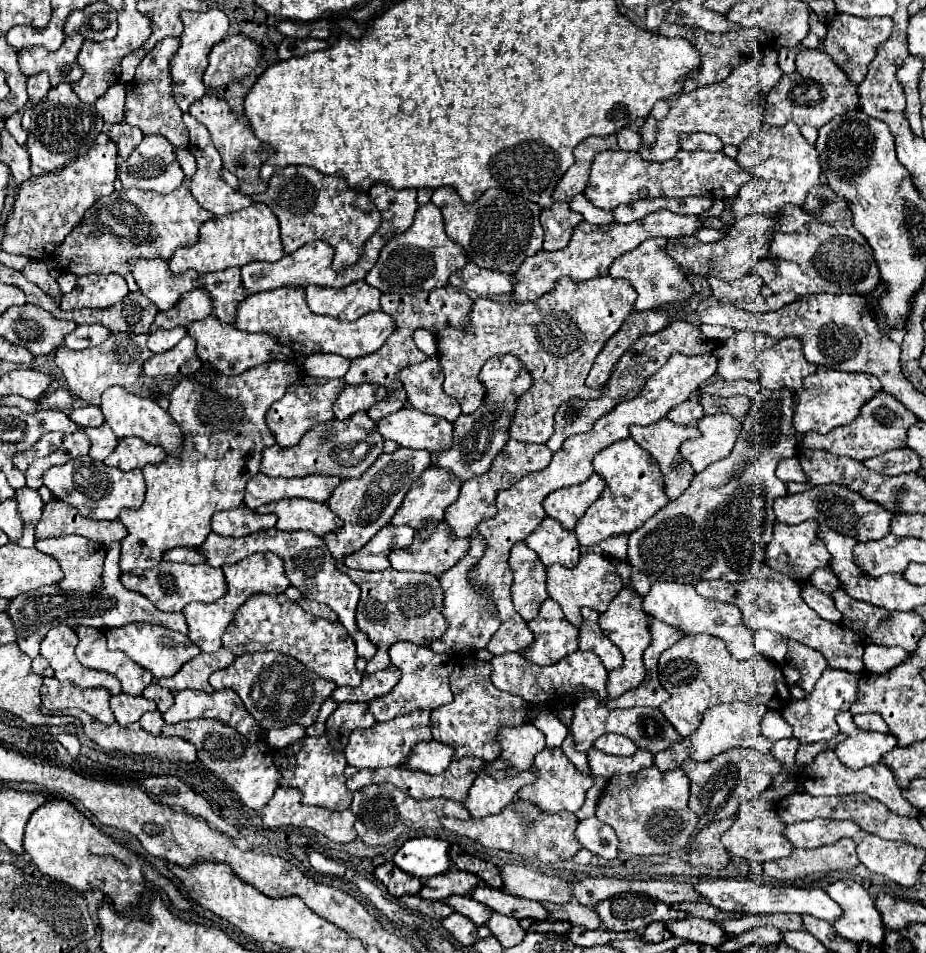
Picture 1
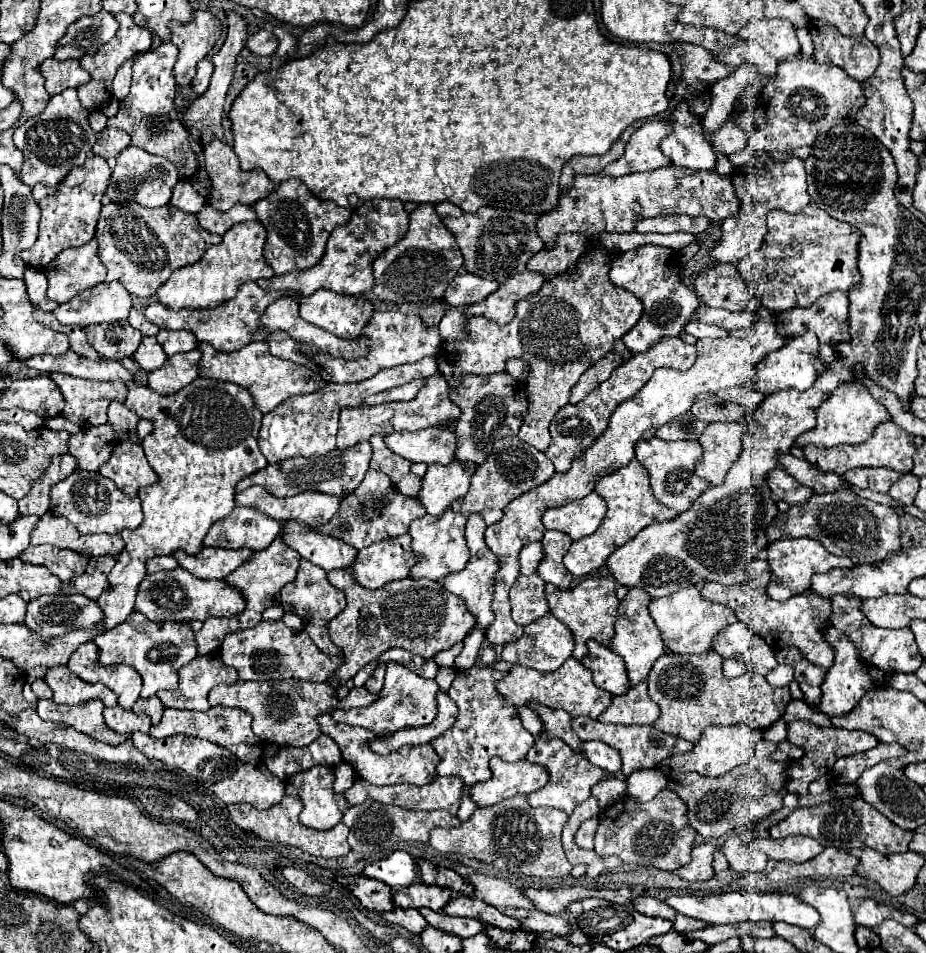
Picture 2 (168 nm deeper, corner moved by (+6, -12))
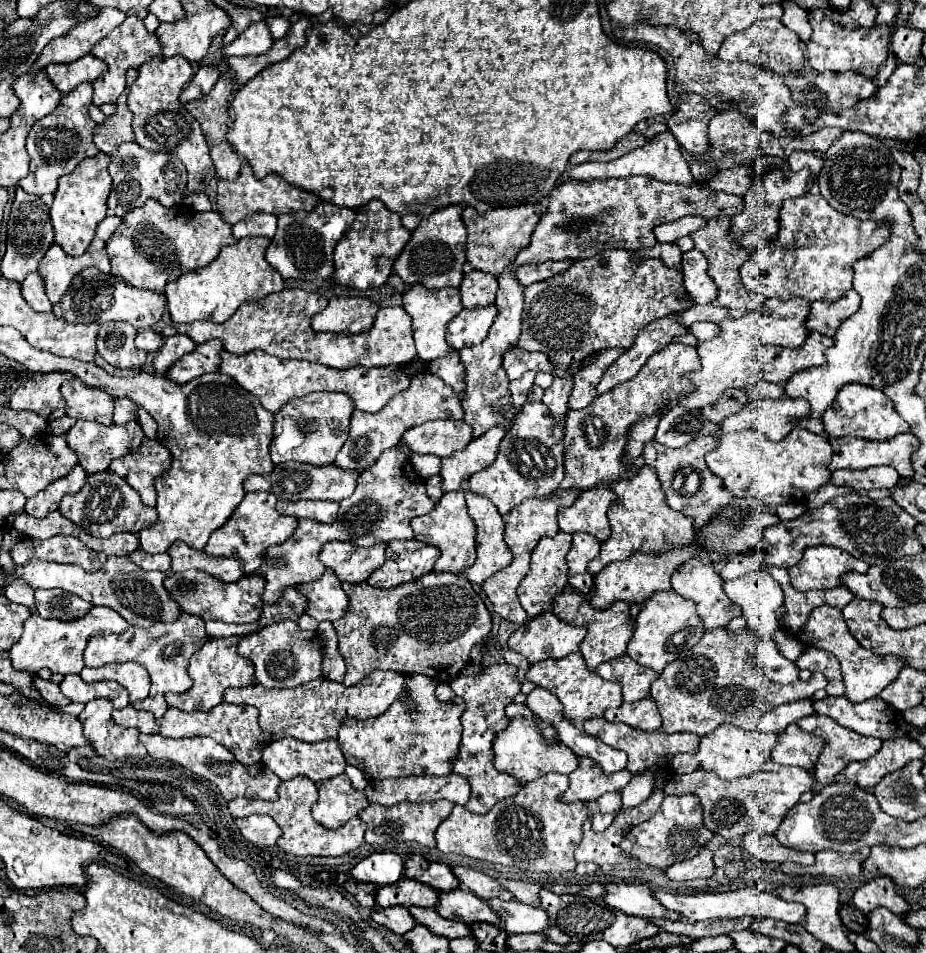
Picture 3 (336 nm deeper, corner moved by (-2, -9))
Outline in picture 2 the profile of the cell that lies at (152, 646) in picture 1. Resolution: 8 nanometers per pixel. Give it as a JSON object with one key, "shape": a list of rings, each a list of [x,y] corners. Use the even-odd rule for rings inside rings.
{"shape":[[[133,612],[129,620],[125,620],[121,626],[113,628],[113,632],[105,632],[97,636],[95,646],[99,648],[97,656],[99,662],[105,666],[113,664],[127,664],[133,666],[141,678],[143,678],[143,690],[141,696],[149,698],[157,694],[159,690],[175,690],[177,688],[177,672],[181,666],[189,664],[197,656],[197,642],[195,632],[189,628],[189,622],[153,622],[147,616],[141,616],[141,612]]]}

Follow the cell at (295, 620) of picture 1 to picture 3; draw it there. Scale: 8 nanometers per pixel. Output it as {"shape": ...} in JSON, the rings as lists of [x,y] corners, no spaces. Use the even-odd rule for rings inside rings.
{"shape":[[[281,621],[281,623],[273,623],[269,627],[263,627],[255,633],[249,633],[245,637],[239,639],[239,647],[237,653],[245,659],[249,659],[255,665],[255,683],[261,683],[265,689],[291,689],[291,687],[299,687],[305,685],[313,679],[319,679],[321,673],[321,661],[323,661],[323,653],[321,653],[321,637],[317,631],[303,631],[299,629],[299,625],[295,621]]]}

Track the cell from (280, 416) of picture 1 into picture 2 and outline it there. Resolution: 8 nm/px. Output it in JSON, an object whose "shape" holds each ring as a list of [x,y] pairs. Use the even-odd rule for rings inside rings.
{"shape":[[[427,356],[425,360],[403,364],[397,368],[381,370],[377,376],[355,382],[355,384],[327,384],[323,390],[305,394],[305,396],[293,396],[285,402],[281,402],[275,410],[263,416],[263,426],[259,430],[259,448],[269,464],[289,460],[295,456],[311,458],[311,456],[325,456],[331,450],[335,450],[335,434],[337,434],[337,420],[339,412],[347,406],[359,406],[365,396],[371,396],[375,392],[391,390],[399,384],[407,384],[417,378],[429,378],[437,374],[437,358]]]}

